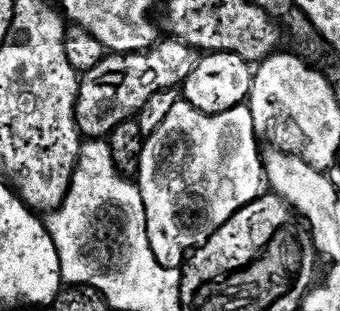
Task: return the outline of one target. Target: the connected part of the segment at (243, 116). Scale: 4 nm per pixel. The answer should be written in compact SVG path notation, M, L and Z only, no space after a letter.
M187 102L178 103L174 110L170 110L166 122L162 122L162 126L154 130L154 134L146 137L138 187L146 206L146 230L150 238L150 250L154 250L154 258L158 258L163 268L183 269L186 257L197 247L201 238L230 222L230 218L234 218L238 210L262 195L266 188L266 177L259 143L261 141L256 134L254 114L248 109L247 103L213 116Z

